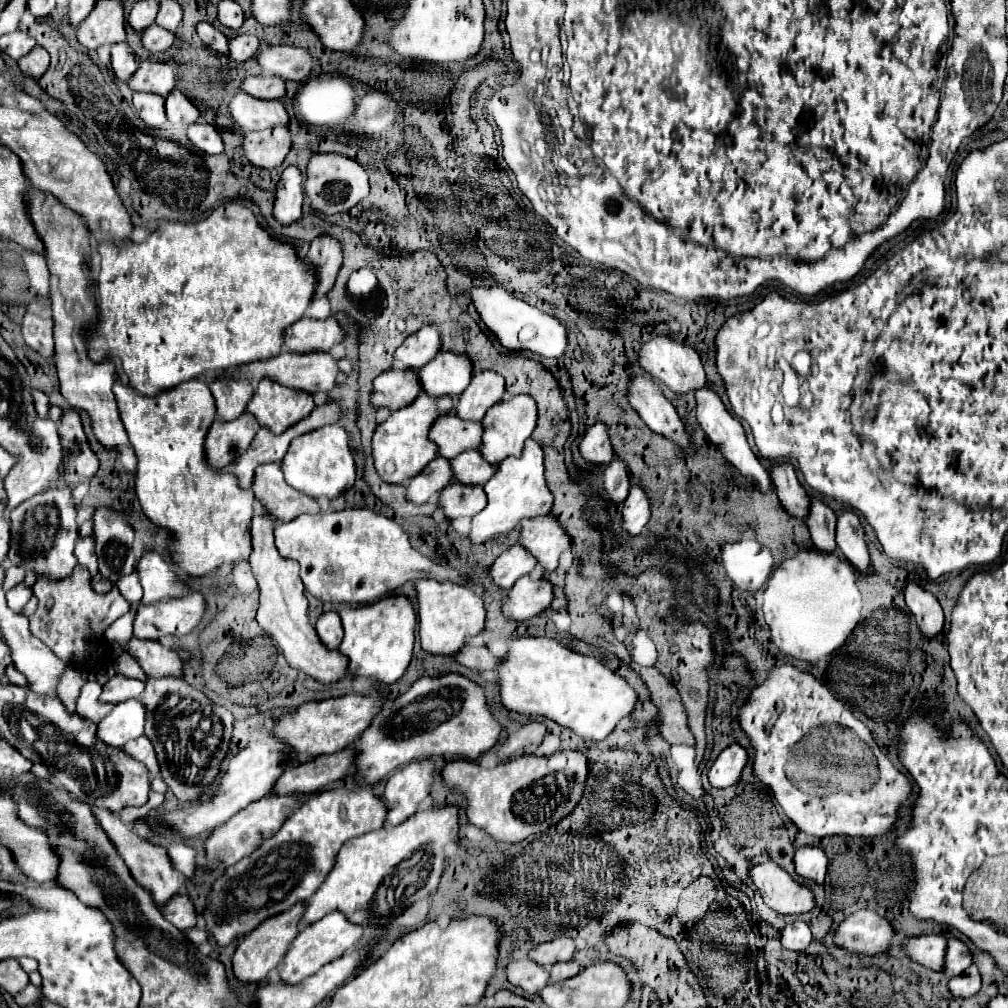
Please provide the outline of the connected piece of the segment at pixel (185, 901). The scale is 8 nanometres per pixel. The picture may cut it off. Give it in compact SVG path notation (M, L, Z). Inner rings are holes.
M176 894L174 898L170 898L166 904L160 906L160 912L170 924L174 924L182 932L196 926L194 904L186 894Z

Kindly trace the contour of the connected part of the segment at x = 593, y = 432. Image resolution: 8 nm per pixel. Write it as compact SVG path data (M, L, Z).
M602 422L588 428L588 432L584 434L578 448L580 448L580 456L586 460L586 464L590 464L594 468L606 468L614 458L608 430Z

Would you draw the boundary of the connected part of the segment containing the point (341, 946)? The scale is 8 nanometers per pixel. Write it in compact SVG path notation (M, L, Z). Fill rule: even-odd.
M330 912L328 916L324 916L324 920L318 920L316 924L304 928L298 932L298 936L292 940L280 968L280 980L286 984L298 984L300 980L316 974L324 964L340 958L342 954L346 954L348 950L352 950L362 938L362 928L358 924L348 924L348 920L344 920L344 916L340 916L338 912Z

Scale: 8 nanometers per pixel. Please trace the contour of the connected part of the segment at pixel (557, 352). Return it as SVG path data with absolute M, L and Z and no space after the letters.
M474 286L466 290L470 296L472 306L476 308L478 316L486 324L486 328L498 338L498 342L508 348L510 352L524 352L530 350L544 358L560 358L568 346L566 342L566 328L550 314L526 304L524 300L508 294L502 286Z

